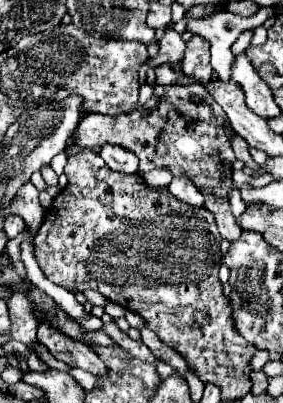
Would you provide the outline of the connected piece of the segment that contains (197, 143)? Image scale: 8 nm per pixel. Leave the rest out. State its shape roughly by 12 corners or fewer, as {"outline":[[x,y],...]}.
{"outline":[[157,86],[129,114],[87,114],[83,148],[119,144],[139,174],[167,166],[203,192],[219,234],[229,210],[233,136],[203,86]]}

